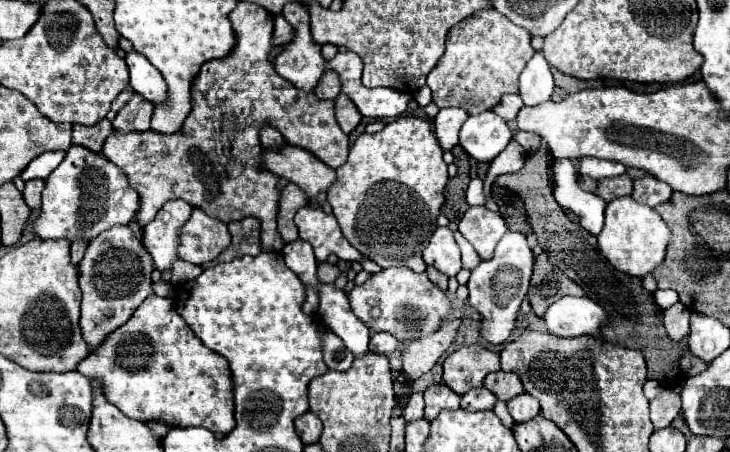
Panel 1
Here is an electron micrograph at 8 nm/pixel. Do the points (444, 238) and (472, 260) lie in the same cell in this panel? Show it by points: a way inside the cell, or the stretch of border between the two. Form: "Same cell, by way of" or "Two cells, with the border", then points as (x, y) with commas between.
Two cells, with the border (454, 233), (456, 243), (458, 243), (459, 248), (461, 249), (461, 260), (463, 267)

